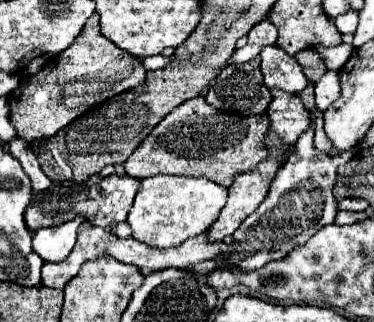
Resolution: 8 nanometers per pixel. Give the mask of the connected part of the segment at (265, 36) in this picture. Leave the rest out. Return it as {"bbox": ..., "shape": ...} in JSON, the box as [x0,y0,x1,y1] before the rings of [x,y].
{"bbox":[232,18,276,64],"shape":[[[266,18],[262,22],[258,22],[250,32],[248,32],[248,44],[240,50],[236,50],[232,54],[232,64],[244,64],[248,60],[252,60],[254,56],[260,54],[260,50],[264,46],[272,46],[276,42],[276,26]]]}

